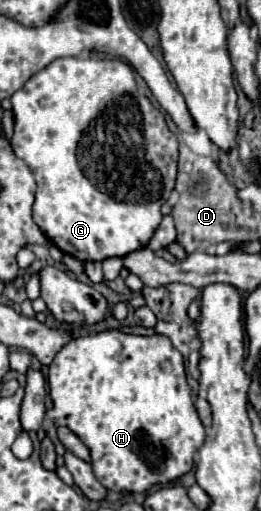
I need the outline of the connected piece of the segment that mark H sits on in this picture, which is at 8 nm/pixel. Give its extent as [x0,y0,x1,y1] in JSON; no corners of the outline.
[47,330,205,492]

